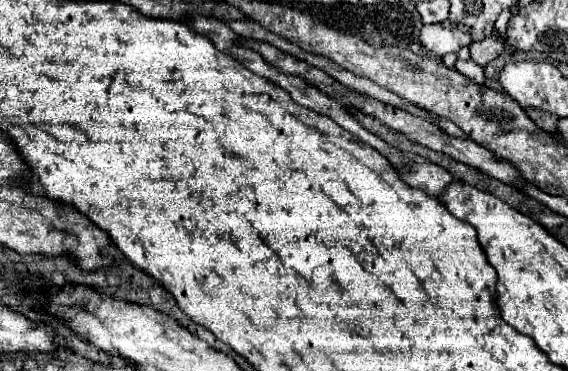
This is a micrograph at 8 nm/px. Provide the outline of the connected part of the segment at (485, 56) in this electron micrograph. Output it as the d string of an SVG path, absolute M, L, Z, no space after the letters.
M486 38L486 40L480 40L480 42L472 42L470 44L470 56L476 64L480 66L486 66L488 62L492 62L494 58L498 58L504 50L504 44L500 38Z

